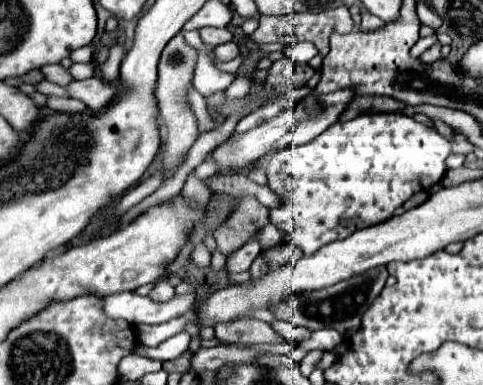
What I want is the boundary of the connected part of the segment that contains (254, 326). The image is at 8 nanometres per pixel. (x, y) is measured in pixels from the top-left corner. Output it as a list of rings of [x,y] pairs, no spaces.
[[[238,318],[238,322],[226,322],[214,326],[216,338],[228,344],[262,344],[262,342],[282,342],[270,324],[254,318]]]

